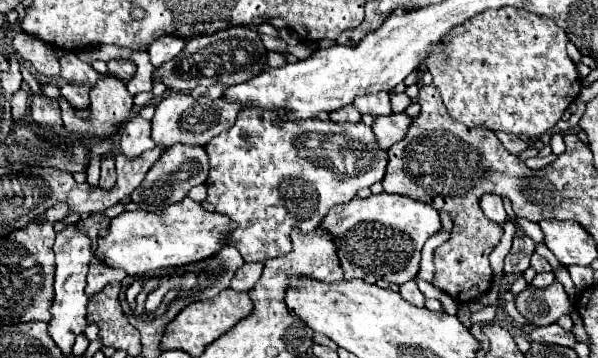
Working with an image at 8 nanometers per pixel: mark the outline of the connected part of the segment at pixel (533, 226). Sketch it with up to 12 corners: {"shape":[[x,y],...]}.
{"shape":[[524,218],[516,222],[536,244],[544,243],[544,235],[537,223]]}

